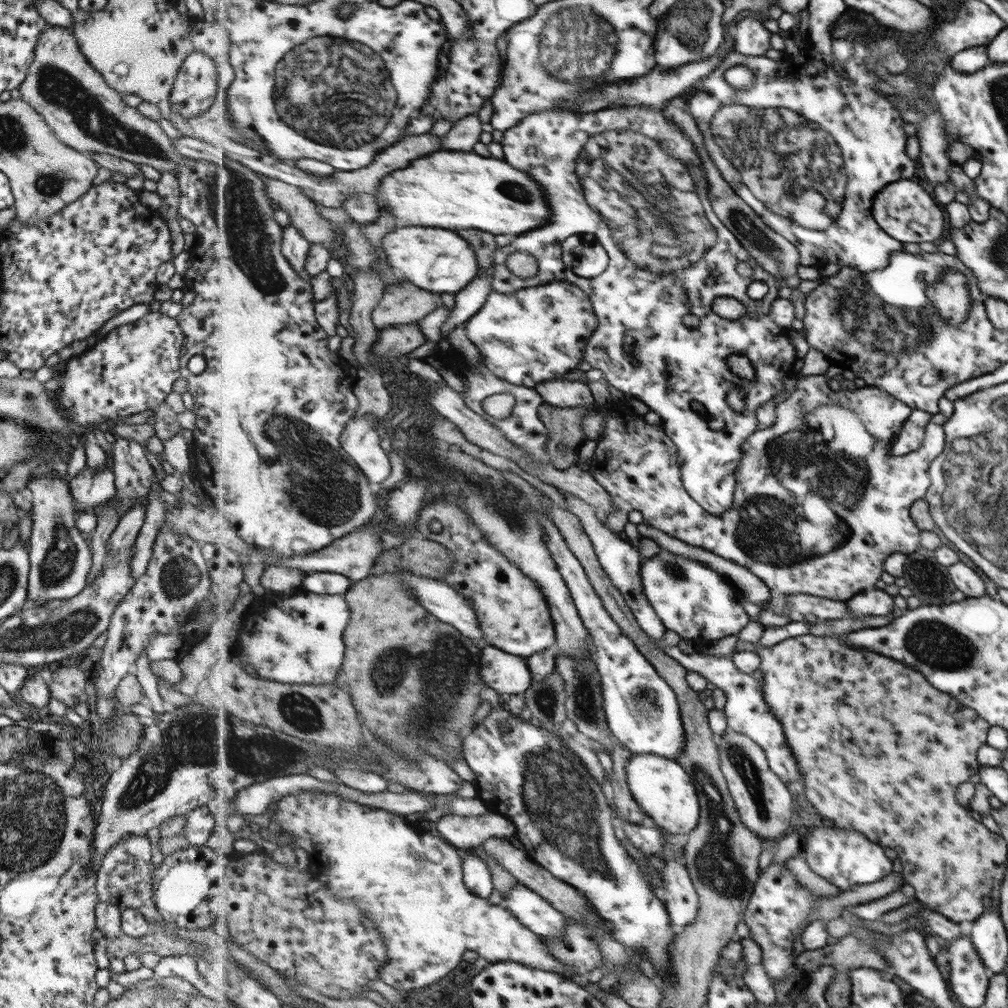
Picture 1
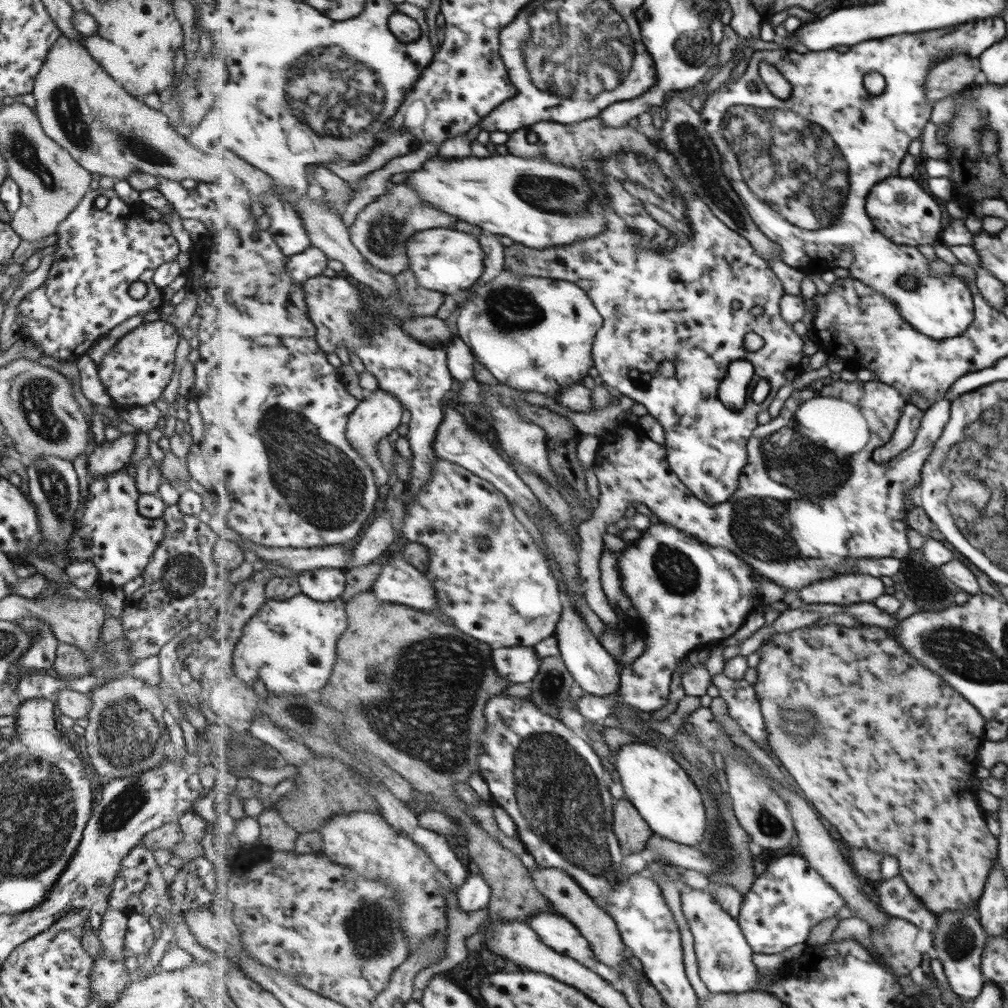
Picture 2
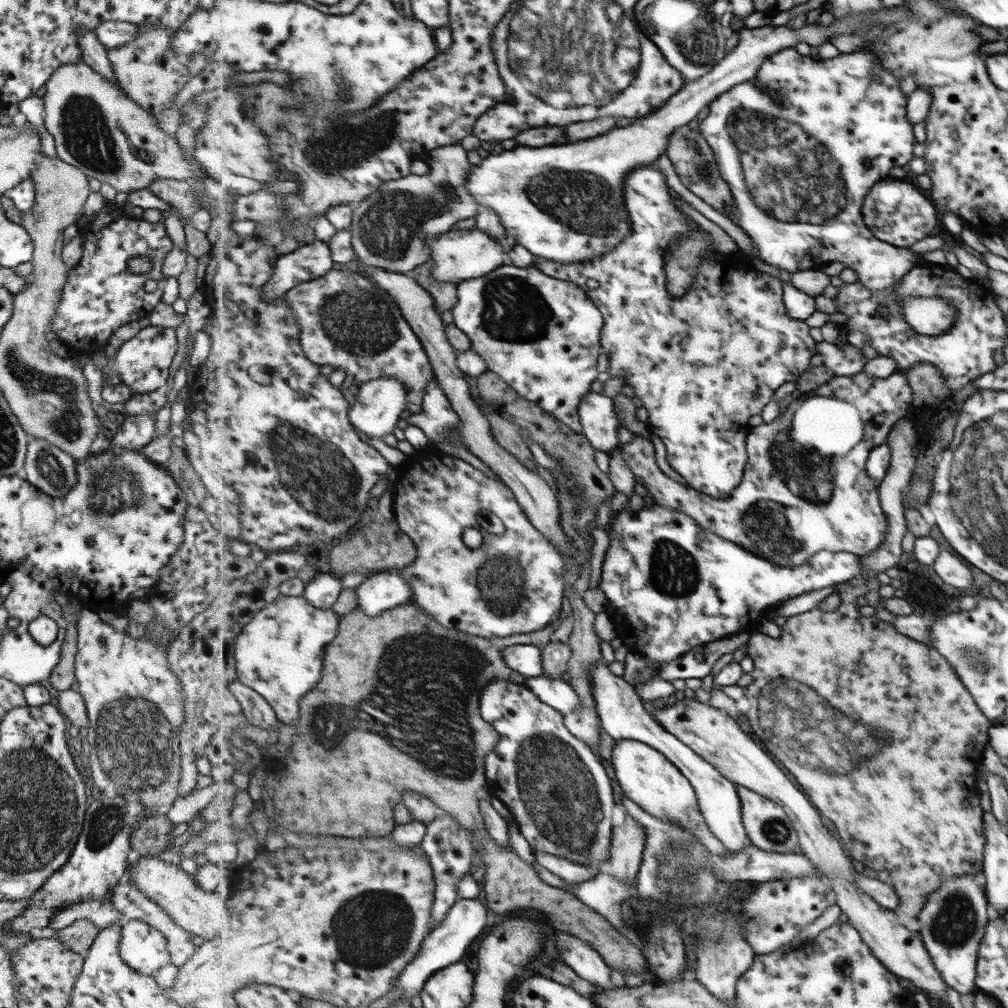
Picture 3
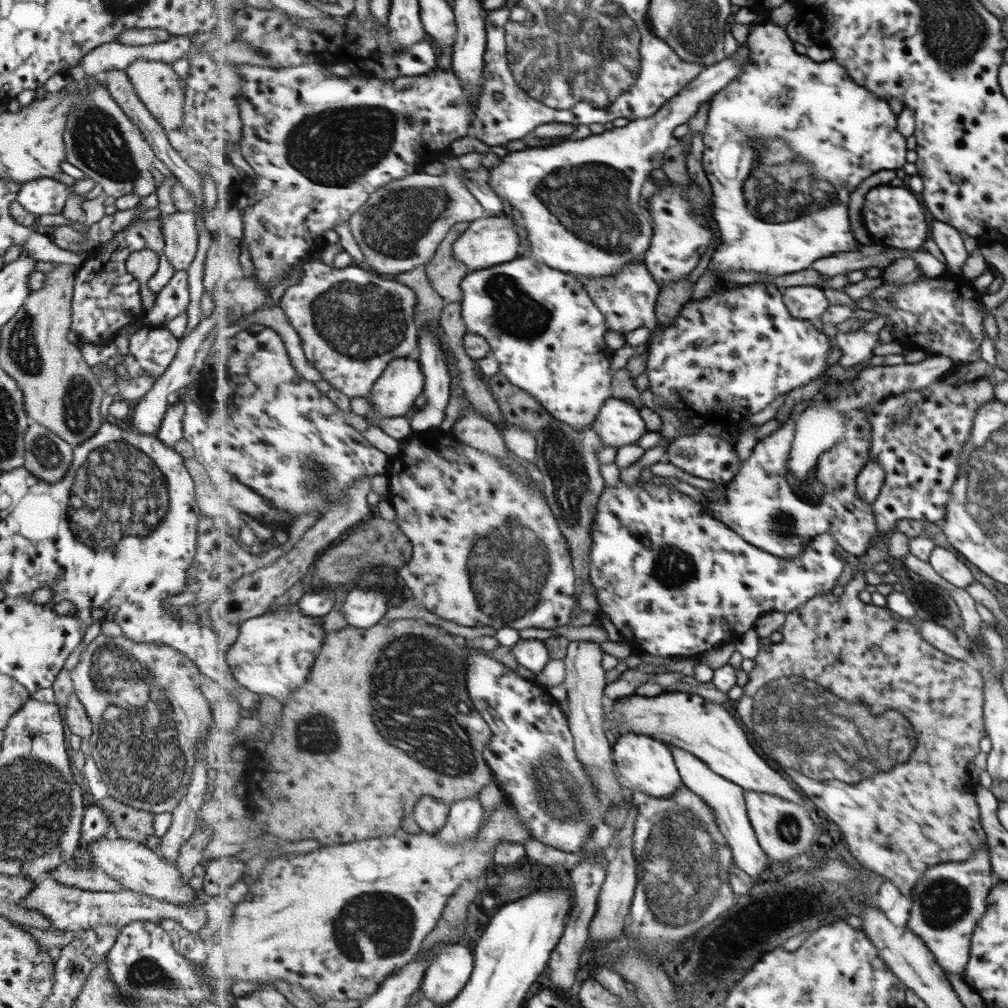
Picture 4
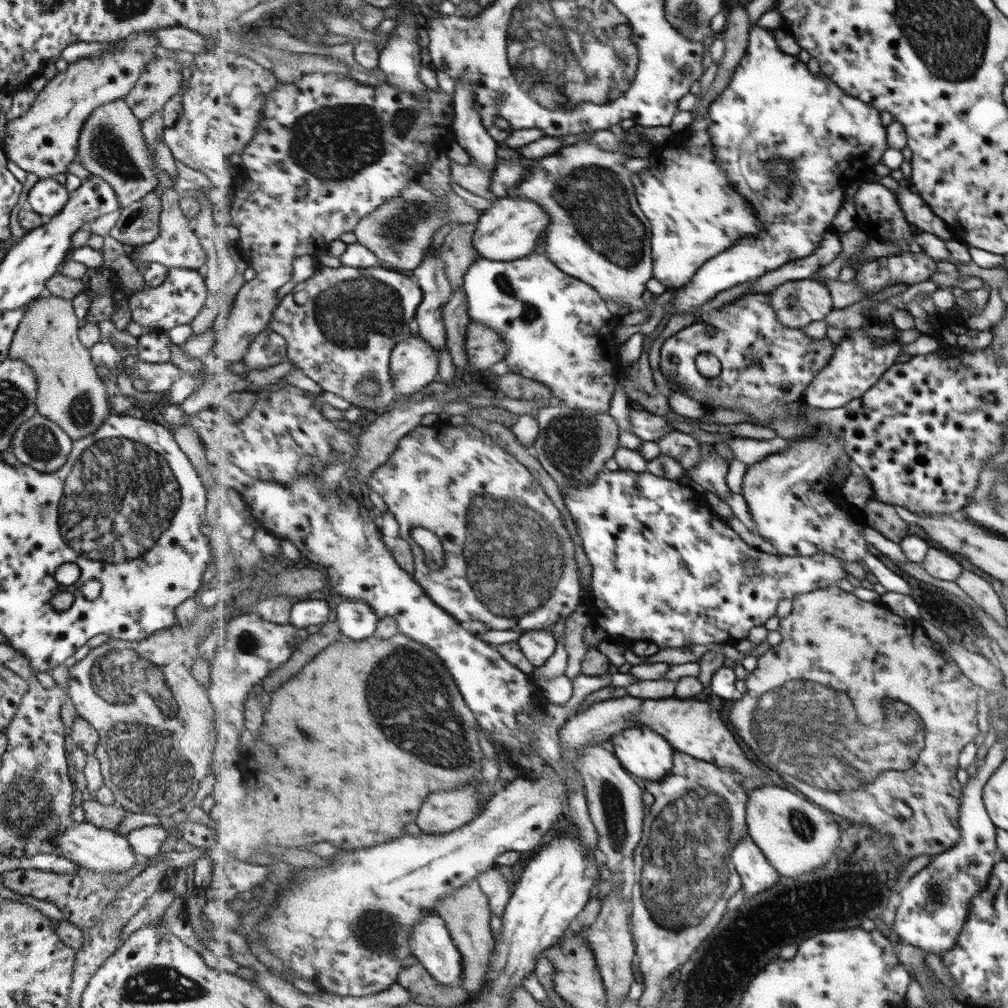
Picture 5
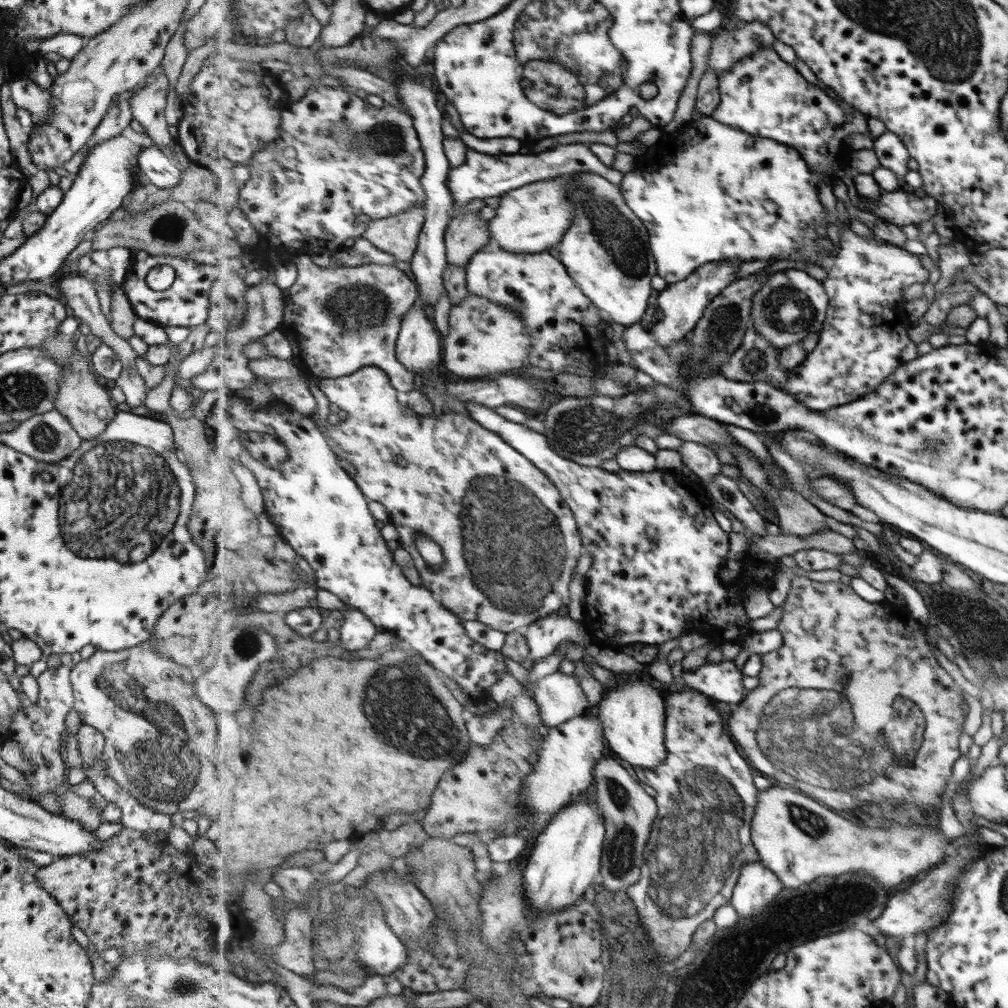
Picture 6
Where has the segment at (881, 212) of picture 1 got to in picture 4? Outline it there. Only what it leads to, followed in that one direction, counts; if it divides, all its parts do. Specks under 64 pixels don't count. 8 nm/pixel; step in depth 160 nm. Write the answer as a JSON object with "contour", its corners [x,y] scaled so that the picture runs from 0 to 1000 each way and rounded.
{"contour":[[[874,183],[866,187],[858,196],[858,211],[860,215],[857,222],[864,229],[865,237],[869,241],[907,250],[919,239],[921,226],[918,212],[906,190],[898,183],[894,186]]]}

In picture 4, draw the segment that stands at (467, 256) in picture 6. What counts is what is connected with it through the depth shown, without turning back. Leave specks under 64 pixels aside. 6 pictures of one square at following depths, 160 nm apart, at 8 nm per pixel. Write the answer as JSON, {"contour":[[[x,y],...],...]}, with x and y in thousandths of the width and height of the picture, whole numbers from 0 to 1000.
{"contour":[[[465,221],[451,222],[434,248],[433,254],[421,265],[426,272],[429,285],[443,302],[459,298],[458,281],[467,271],[465,265],[461,261],[455,261],[449,253],[450,243],[465,228],[465,224]]]}

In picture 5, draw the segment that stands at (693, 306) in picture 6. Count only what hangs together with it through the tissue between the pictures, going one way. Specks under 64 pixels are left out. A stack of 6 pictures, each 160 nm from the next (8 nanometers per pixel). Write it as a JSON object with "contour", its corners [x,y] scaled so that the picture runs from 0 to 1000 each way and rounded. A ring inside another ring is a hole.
{"contour":[[[747,24],[744,30],[739,56],[715,95],[705,103],[700,118],[702,132],[706,135],[715,165],[721,170],[731,189],[739,192],[751,206],[753,217],[759,221],[759,230],[735,236],[726,246],[721,246],[720,250],[703,258],[688,274],[686,281],[670,287],[670,297],[659,306],[665,313],[673,310],[689,310],[717,288],[759,275],[785,259],[809,252],[818,239],[818,231],[828,229],[826,220],[836,206],[840,185],[848,177],[851,179],[857,173],[864,172],[882,145],[878,143],[878,127],[874,125],[874,110],[871,107],[839,92],[827,79],[817,75],[816,71],[812,74],[803,71],[801,63],[795,62],[787,52],[775,50],[767,29],[751,24]],[[767,157],[775,157],[787,165],[789,179],[785,187],[775,187],[755,167],[757,161]]]}

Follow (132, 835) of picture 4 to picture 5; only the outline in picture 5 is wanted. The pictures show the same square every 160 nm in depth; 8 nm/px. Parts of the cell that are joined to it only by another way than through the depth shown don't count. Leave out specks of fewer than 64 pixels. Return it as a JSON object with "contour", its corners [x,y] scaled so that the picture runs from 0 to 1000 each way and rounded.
{"contour":[[[86,791],[80,800],[84,815],[108,824],[117,822],[120,814],[126,810],[126,805],[110,797],[102,800],[91,791]]]}

